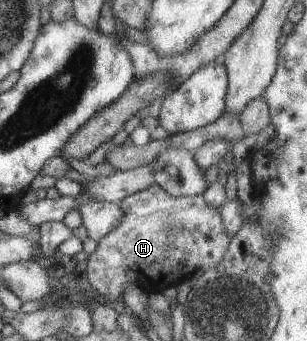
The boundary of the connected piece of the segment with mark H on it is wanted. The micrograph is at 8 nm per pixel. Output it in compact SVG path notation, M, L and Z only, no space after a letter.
M151 184L124 197L118 205L123 212L120 224L97 242L95 251L87 257L86 268L91 291L112 302L130 282L147 293L156 292L190 279L196 269L212 268L232 237L223 233L219 209L207 207L200 194L171 197Z

